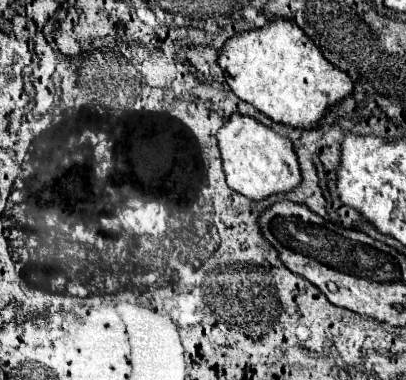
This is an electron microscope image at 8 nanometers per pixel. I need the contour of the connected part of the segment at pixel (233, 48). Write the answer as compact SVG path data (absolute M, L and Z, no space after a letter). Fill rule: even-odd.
M282 16L228 38L218 54L218 66L240 100L252 104L274 122L298 128L318 126L324 112L352 92L350 78L326 62L310 38L292 20Z

